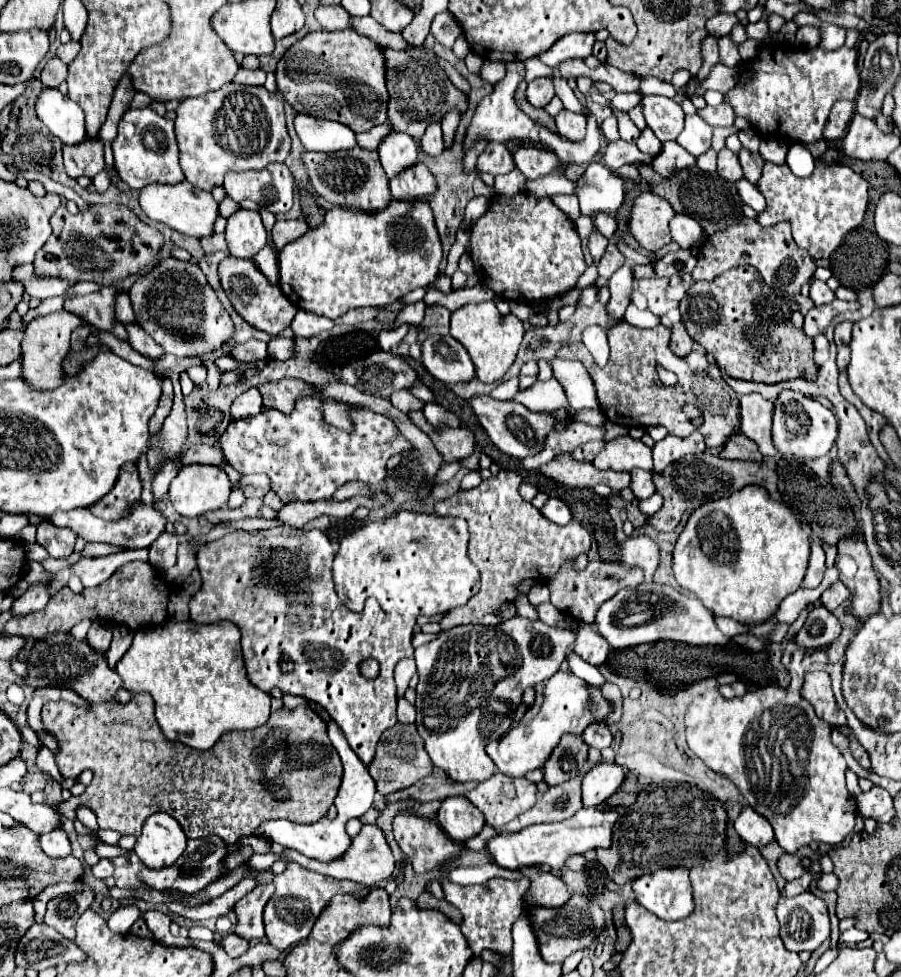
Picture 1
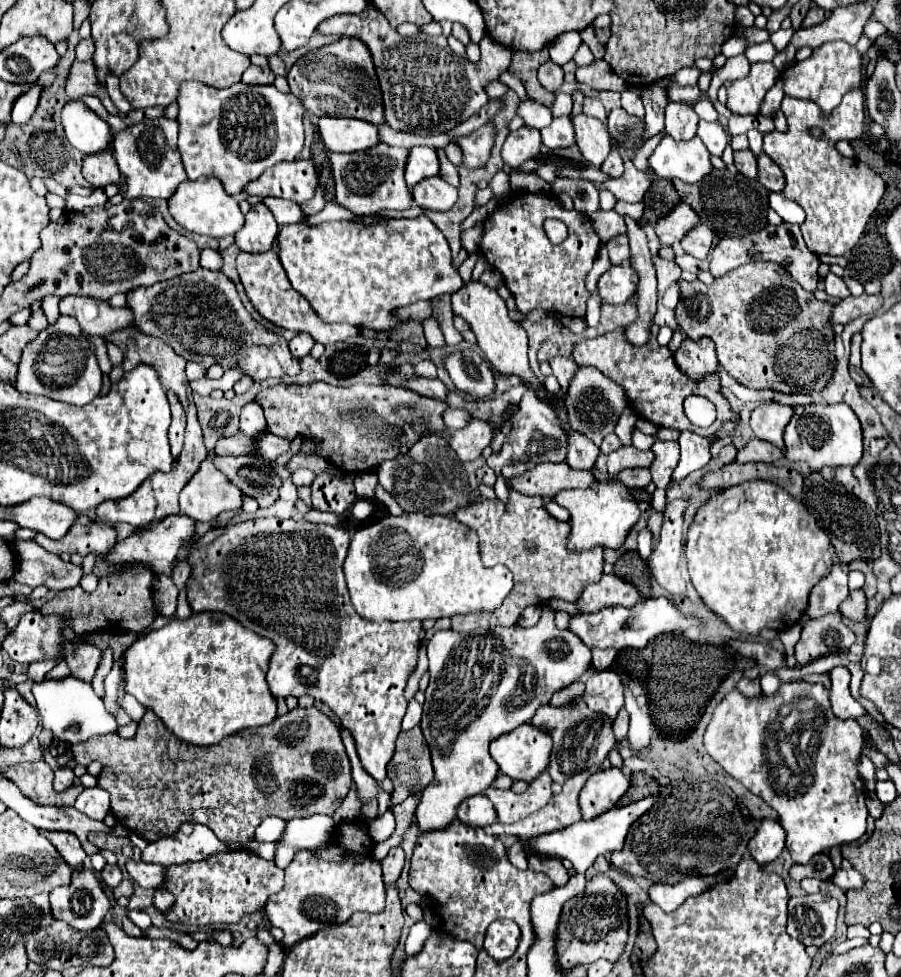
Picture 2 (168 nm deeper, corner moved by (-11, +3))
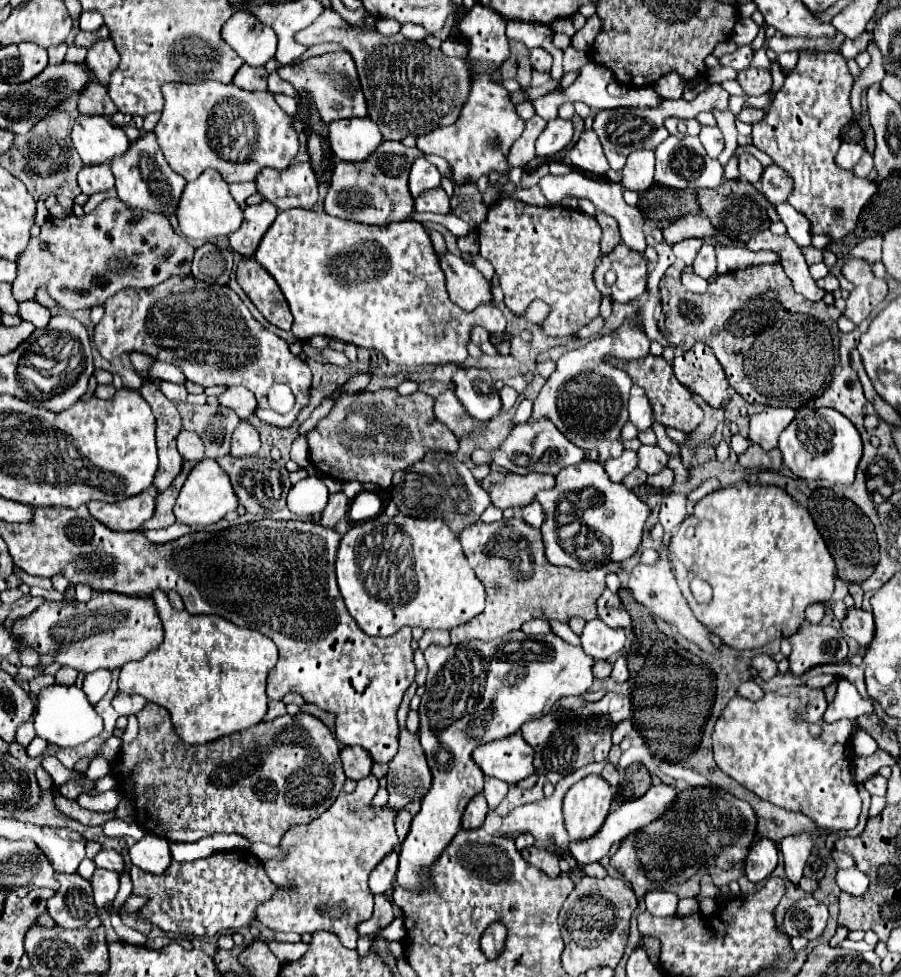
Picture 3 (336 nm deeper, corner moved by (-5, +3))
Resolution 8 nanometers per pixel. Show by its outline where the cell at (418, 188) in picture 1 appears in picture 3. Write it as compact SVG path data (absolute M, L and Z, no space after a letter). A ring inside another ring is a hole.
M442 188L428 190L414 198L414 208L418 212L436 212L436 214L448 214L450 212L450 198Z

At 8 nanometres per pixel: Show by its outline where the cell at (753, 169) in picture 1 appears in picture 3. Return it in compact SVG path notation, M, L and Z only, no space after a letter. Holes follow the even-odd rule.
M776 164L764 168L764 174L762 174L762 194L772 204L786 202L790 190L792 190L792 178L782 168L778 168Z

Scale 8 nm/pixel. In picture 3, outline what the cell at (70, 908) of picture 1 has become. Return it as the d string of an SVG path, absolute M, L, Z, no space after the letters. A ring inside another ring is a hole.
M78 872L56 874L60 890L48 898L48 914L58 926L82 928L96 916L96 904L92 898L92 886Z

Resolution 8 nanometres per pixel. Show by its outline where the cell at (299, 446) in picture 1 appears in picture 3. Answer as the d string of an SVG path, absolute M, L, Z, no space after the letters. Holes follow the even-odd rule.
M182 430L182 432L178 434L178 452L180 452L186 460L190 460L192 464L198 464L200 460L204 460L206 448L204 448L204 442L200 440L198 434L188 432L188 430Z

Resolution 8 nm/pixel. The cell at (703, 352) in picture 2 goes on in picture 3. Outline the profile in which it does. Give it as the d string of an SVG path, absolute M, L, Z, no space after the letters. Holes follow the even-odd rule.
M696 344L686 352L676 352L672 362L674 376L694 394L700 394L710 406L718 408L728 402L728 380L712 348Z

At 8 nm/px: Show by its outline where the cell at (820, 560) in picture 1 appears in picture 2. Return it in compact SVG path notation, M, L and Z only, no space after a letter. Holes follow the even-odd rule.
M834 564L832 572L812 588L806 614L810 618L834 614L838 612L840 604L846 598L848 598L848 576L842 572L840 564Z

